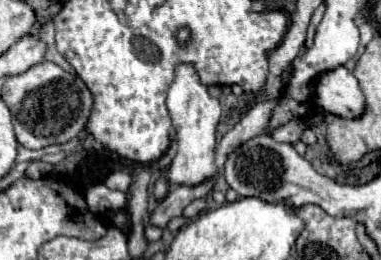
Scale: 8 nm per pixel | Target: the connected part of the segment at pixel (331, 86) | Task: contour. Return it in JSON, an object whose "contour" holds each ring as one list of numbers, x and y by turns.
{"contour":[[337,67,317,77,315,101,333,115,339,117,361,117,365,97,359,89,355,75,345,67]]}

